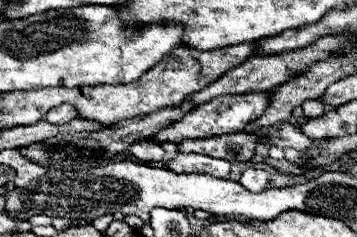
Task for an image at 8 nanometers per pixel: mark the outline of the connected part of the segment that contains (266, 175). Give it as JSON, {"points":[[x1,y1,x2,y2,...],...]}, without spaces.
{"points":[[258,164,258,166,250,166,244,170,244,174,240,176,240,182,242,186,246,186,248,190,254,190,254,192,260,192,264,188,268,188,270,180,272,180,272,168,266,166,266,164]]}

